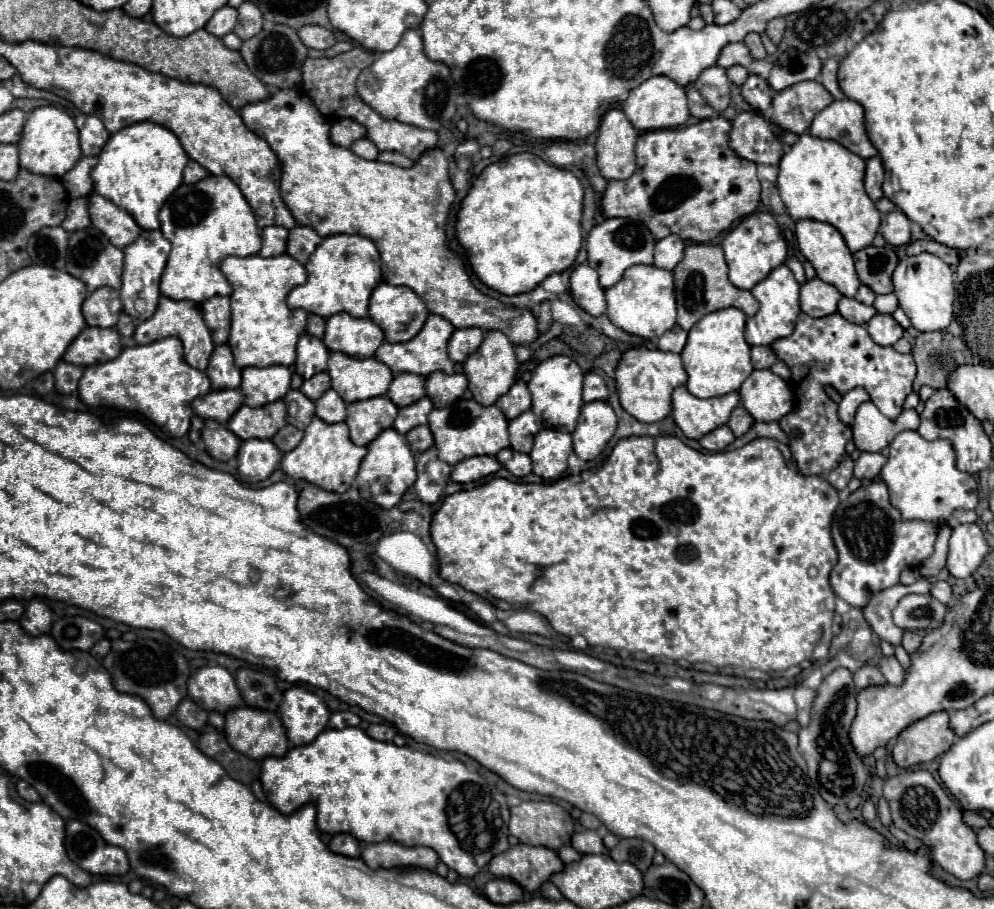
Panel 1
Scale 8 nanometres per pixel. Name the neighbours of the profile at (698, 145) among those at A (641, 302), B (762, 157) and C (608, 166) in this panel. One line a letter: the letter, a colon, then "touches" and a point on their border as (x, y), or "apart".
A: apart
B: touches (733, 151)
C: touches (635, 162)

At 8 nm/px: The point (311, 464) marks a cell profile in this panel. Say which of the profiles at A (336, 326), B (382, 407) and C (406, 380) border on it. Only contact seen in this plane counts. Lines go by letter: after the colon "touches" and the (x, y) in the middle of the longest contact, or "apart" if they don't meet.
A: apart
B: touches (350, 438)
C: apart

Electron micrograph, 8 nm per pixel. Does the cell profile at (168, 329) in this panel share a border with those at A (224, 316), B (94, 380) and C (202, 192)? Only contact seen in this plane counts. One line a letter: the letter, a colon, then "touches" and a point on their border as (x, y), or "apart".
A: touches (206, 325)
B: touches (182, 347)
C: touches (181, 299)

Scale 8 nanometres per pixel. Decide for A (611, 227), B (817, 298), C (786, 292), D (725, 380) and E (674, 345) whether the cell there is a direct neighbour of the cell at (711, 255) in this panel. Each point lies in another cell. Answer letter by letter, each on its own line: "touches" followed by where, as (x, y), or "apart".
A: apart
B: apart
C: touches (758, 303)
D: touches (719, 309)
E: touches (681, 327)

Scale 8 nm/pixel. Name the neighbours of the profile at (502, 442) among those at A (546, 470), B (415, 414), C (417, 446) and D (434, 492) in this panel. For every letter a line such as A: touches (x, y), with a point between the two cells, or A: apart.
A: apart
B: touches (429, 414)
C: touches (432, 434)
D: touches (440, 458)

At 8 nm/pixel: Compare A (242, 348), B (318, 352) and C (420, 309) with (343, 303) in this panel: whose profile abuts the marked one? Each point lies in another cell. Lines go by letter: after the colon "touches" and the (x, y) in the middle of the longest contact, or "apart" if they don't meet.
A: touches (294, 287)
B: apart
C: touches (369, 298)

